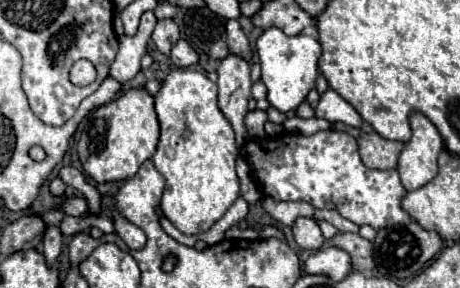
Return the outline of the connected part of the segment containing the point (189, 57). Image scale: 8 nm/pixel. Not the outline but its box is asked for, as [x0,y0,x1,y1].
[170,40,198,68]

